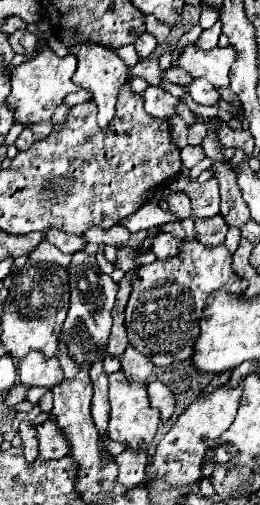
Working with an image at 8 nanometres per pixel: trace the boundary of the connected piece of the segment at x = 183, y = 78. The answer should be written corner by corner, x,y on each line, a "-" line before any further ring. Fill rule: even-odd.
171,66
171,68
167,68
167,70
163,72
163,80
169,80
169,82
173,82
173,84
183,86
183,84
189,84
193,78
191,78
185,70

